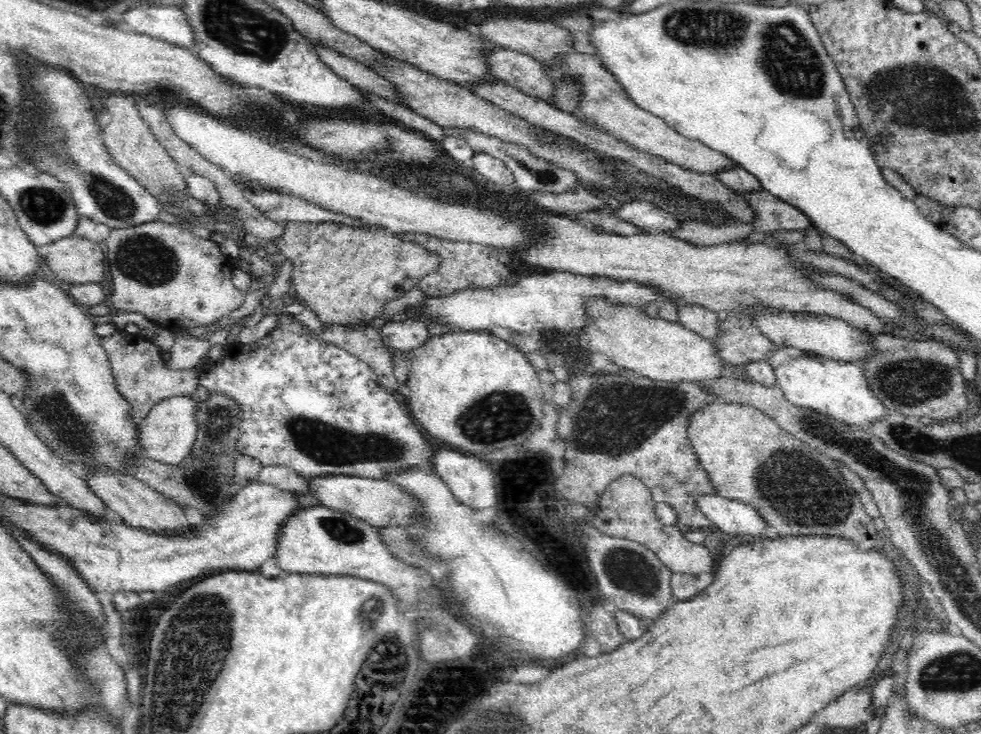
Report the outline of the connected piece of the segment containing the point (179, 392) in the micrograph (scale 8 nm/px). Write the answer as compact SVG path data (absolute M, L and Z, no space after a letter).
M116 327L113 335L101 338L101 346L108 353L112 375L116 379L120 396L132 405L130 417L138 421L143 419L162 399L171 396L190 396L198 388L199 371L196 369L174 371L168 368L163 358L164 352L140 334L131 335L124 329Z

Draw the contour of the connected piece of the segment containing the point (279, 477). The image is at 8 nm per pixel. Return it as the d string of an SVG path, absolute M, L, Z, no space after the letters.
M262 467L255 480L264 484L272 484L273 487L292 491L293 493L310 493L310 481L308 481L308 478L300 475L290 467Z

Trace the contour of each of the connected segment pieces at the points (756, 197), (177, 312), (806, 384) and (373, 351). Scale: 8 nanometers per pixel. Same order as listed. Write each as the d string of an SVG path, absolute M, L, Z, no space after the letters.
M768 191L736 192L750 204L755 211L753 232L742 238L744 243L761 243L772 231L789 230L804 231L813 226L812 221L794 206L783 202Z
M162 221L144 222L112 229L104 242L108 247L107 265L114 287L110 296L113 308L124 312L140 312L158 327L175 332L183 328L214 324L223 316L238 310L246 298L247 291L236 288L232 282L235 259L223 254L216 241L198 237L188 229Z
M777 346L769 356L769 362L747 364L744 371L752 381L766 387L777 384L792 404L828 415L846 425L867 428L870 423L892 411L872 394L860 364L826 359L810 351Z
M338 326L324 328L318 335L324 342L330 342L339 348L351 352L360 360L368 363L376 373L379 384L387 390L401 391L401 385L394 375L392 353L388 351L380 336L380 329L369 326Z

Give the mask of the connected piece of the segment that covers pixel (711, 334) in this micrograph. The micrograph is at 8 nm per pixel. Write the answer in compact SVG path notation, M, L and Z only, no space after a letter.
M683 305L678 308L678 323L684 328L703 336L707 340L716 340L719 335L719 313L712 312L700 305Z

